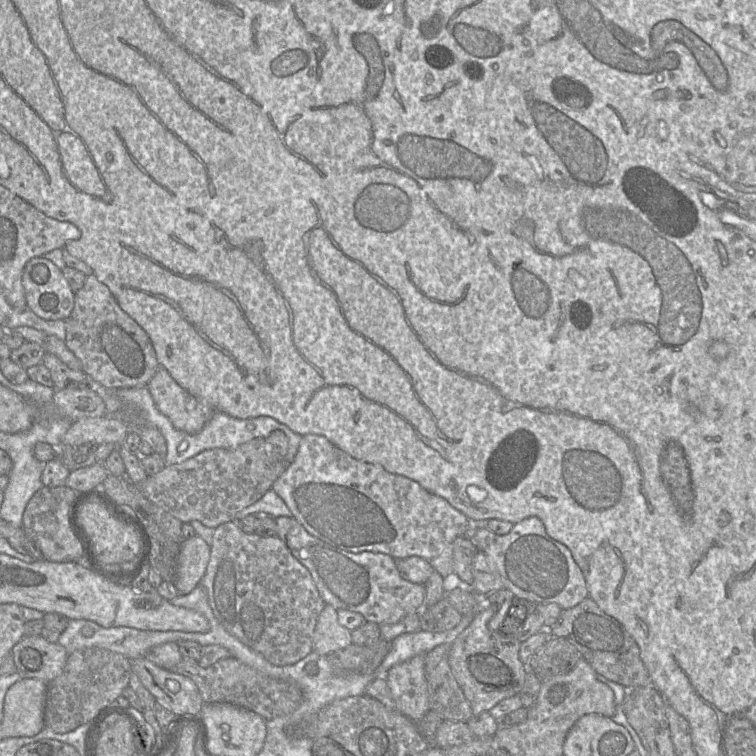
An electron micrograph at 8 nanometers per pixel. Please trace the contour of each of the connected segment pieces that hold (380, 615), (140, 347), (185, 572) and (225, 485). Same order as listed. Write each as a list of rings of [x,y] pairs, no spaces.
[[[293,516],[277,517],[275,522],[277,537],[308,569],[324,602],[336,610],[357,612],[368,622],[386,625],[397,623],[409,614],[420,613],[424,608],[424,585],[403,579],[397,561],[391,556],[379,552],[341,550],[309,534]]]
[[[94,273],[86,277],[84,286],[75,293],[74,308],[65,320],[65,331],[65,344],[81,362],[82,371],[106,389],[147,387],[159,368],[156,352],[148,334],[120,308],[109,288],[101,283]]]
[[[198,535],[183,540],[177,559],[174,586],[179,596],[193,591],[205,575],[211,548]]]
[[[254,438],[234,449],[202,451],[179,464],[165,466],[136,485],[151,502],[181,522],[197,520],[206,527],[216,529],[257,502],[272,488],[288,465],[284,460],[271,462],[266,453],[266,440]]]

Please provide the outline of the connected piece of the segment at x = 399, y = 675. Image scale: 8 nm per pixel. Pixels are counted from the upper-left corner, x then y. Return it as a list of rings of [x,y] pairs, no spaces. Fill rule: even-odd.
[[[425,655],[394,665],[386,674],[386,682],[396,710],[411,721],[420,720],[430,710]]]

